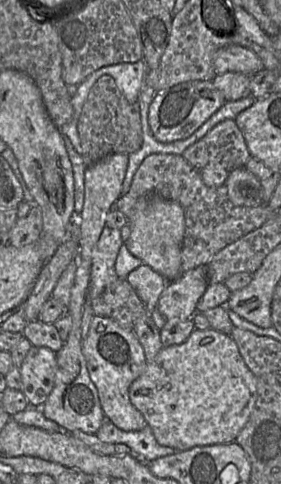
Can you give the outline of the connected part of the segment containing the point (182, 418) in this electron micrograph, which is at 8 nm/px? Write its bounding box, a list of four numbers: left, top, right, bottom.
[129,328,257,451]

